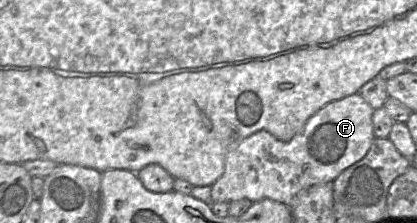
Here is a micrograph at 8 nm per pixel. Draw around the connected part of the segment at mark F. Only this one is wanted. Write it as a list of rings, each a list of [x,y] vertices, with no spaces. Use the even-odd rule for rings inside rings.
[[[359,93],[333,101],[309,118],[301,132],[290,141],[276,139],[269,132],[261,130],[241,141],[225,157],[224,172],[211,186],[212,202],[231,202],[248,199],[258,202],[263,199],[278,201],[287,206],[293,205],[295,198],[308,188],[333,182],[342,171],[360,161],[369,151],[373,133],[372,115],[374,109]]]

